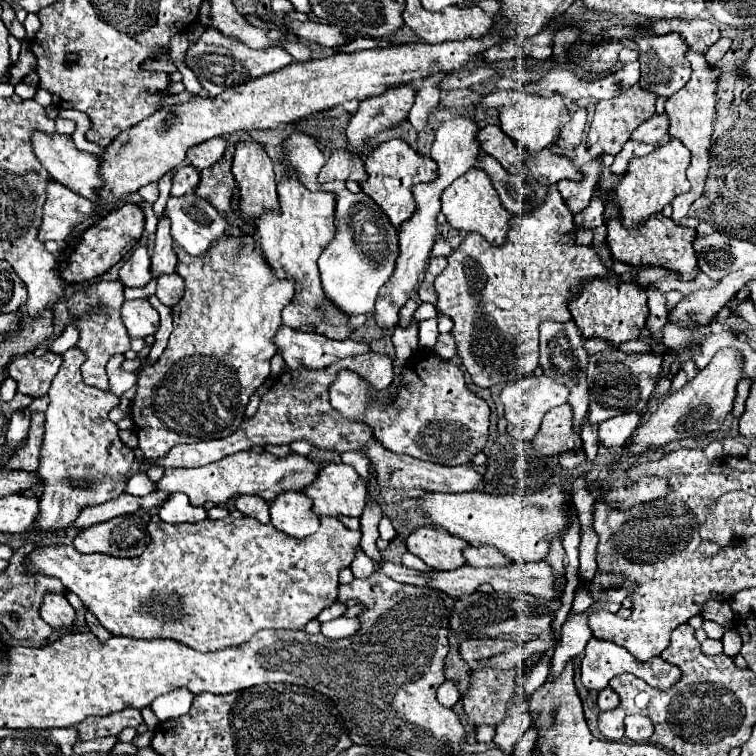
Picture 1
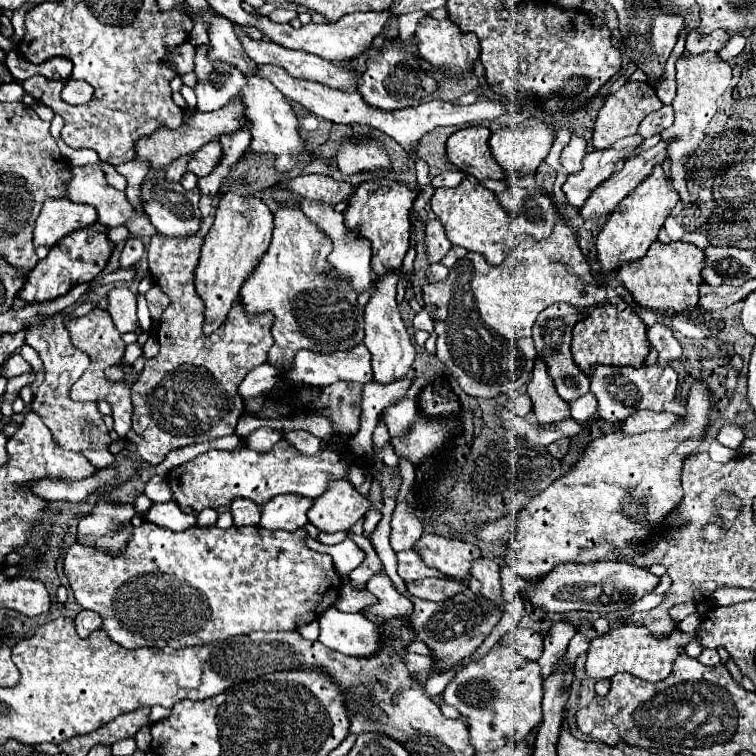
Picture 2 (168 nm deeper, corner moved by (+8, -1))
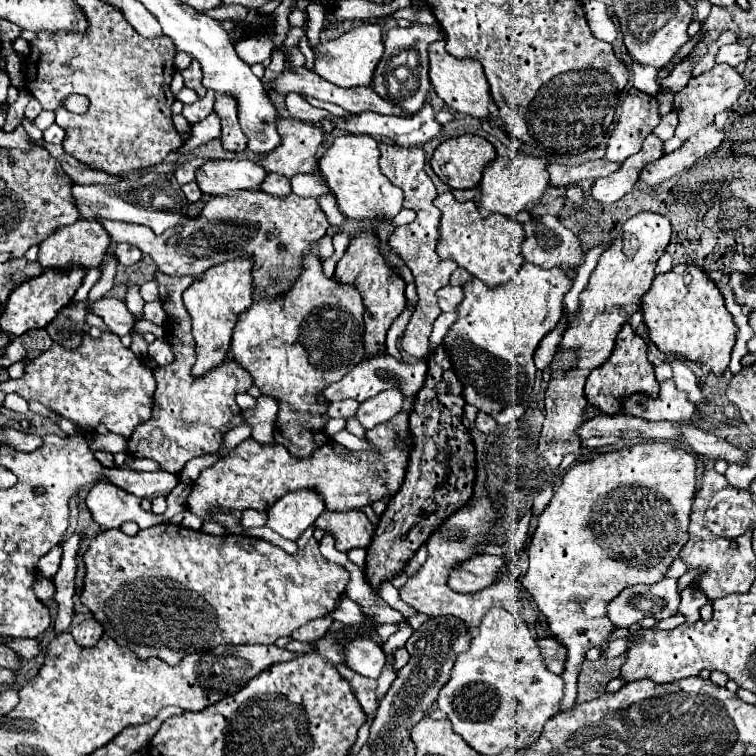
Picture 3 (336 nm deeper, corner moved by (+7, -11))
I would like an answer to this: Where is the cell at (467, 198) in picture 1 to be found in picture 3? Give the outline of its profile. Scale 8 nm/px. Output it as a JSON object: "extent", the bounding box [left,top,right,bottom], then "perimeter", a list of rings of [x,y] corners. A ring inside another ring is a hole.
{"extent":[433,190,525,288],"perimeter":[[[451,190],[439,194],[433,204],[443,214],[441,224],[439,224],[441,242],[437,246],[437,254],[441,258],[457,262],[457,266],[465,268],[473,278],[483,280],[489,288],[511,280],[519,272],[519,268],[523,266],[521,244],[525,242],[525,232],[523,232],[521,224],[517,224],[515,220],[501,216],[501,214],[493,214],[487,220],[483,220],[481,214],[477,212],[475,202],[471,202],[471,200],[457,202],[453,198]]]}

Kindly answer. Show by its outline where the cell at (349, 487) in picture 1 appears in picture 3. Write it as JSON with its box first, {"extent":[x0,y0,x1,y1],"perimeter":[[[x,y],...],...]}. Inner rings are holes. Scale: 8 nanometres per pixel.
{"extent":[315,510,375,552],"perimeter":[[[325,510],[317,518],[315,526],[321,530],[329,530],[337,538],[335,548],[339,552],[349,552],[353,548],[367,548],[375,532],[375,524],[371,524],[361,510],[349,510],[349,512]]]}

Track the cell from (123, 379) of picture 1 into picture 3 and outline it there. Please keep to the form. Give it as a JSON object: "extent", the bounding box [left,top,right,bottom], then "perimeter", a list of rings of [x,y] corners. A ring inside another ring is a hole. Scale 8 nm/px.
{"extent":[131,332,147,356],"perimeter":[[[133,332],[131,334],[133,336],[133,342],[131,342],[131,350],[137,354],[137,356],[145,356],[147,354],[147,342],[145,342],[145,338],[143,338],[143,334],[139,334],[139,332]]]}

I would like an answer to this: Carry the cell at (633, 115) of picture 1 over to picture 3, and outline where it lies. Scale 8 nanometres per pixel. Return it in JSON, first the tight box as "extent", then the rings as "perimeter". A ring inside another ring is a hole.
{"extent":[607,88,659,162],"perimeter":[[[631,88],[621,106],[617,128],[613,130],[607,146],[607,160],[623,162],[633,152],[639,152],[645,136],[659,124],[657,100],[645,92]]]}

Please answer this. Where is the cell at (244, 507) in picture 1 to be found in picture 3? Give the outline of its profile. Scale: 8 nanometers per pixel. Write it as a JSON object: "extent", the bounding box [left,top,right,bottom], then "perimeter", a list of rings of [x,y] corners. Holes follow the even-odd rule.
{"extent":[241,510,267,528],"perimeter":[[[245,510],[241,516],[241,524],[245,528],[253,528],[253,526],[263,526],[267,520],[267,512],[261,510]]]}

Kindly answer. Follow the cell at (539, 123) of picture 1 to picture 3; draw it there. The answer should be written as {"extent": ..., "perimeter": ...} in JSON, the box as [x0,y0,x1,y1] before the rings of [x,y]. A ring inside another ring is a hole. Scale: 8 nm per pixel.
{"extent":[475,154,549,218],"perimeter":[[[521,154],[521,156],[515,156],[515,158],[497,156],[483,170],[483,178],[479,182],[481,198],[475,204],[481,212],[481,218],[489,218],[491,214],[503,214],[503,216],[515,218],[531,202],[539,200],[547,186],[549,186],[549,174],[547,174],[545,158],[533,158],[533,156],[527,156],[527,154]]]}

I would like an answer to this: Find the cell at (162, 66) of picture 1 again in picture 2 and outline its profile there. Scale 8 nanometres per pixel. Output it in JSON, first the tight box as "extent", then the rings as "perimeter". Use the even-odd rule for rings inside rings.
{"extent":[166,40,196,74],"perimeter":[[[186,40],[184,44],[176,46],[176,50],[170,50],[166,64],[172,66],[178,74],[186,74],[194,70],[194,52],[196,48]]]}

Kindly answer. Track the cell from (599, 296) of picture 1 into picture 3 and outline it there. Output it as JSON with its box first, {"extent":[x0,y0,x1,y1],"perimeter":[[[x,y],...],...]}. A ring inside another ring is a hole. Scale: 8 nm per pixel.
{"extent":[585,324,659,416],"perimeter":[[[625,324],[621,328],[621,332],[617,334],[617,344],[615,344],[611,358],[601,368],[595,368],[589,374],[587,384],[585,384],[585,396],[593,408],[597,408],[599,412],[603,412],[607,416],[615,416],[615,414],[623,412],[623,400],[635,392],[653,398],[659,392],[659,382],[653,374],[653,364],[647,360],[645,340],[639,338],[631,330],[629,324]]]}

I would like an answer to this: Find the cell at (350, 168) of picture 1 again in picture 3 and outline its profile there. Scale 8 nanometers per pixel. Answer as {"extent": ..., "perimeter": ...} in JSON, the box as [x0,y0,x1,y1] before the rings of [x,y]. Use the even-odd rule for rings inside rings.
{"extent":[99,190,329,300],"perimeter":[[[241,190],[231,196],[213,198],[203,206],[195,220],[169,228],[161,236],[155,236],[149,228],[139,224],[99,222],[107,228],[115,244],[127,242],[137,246],[143,254],[149,254],[157,264],[157,270],[167,276],[201,278],[207,268],[223,264],[225,260],[253,260],[253,300],[275,300],[289,292],[301,274],[301,258],[329,228],[315,198],[299,198],[295,194],[277,198],[261,190]]]}

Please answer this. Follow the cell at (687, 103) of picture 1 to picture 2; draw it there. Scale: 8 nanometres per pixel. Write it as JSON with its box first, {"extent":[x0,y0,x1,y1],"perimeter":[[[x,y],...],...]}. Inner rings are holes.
{"extent":[662,52,732,206],"perimeter":[[[716,52],[698,54],[698,56],[680,56],[676,60],[676,98],[672,102],[674,108],[674,124],[662,132],[662,140],[670,140],[668,144],[668,158],[672,162],[672,184],[680,192],[680,200],[684,206],[690,202],[688,186],[686,186],[686,162],[694,154],[694,150],[700,146],[700,142],[706,138],[706,126],[712,120],[712,116],[718,112],[718,98],[726,92],[732,78],[732,68],[728,62],[724,62]]]}

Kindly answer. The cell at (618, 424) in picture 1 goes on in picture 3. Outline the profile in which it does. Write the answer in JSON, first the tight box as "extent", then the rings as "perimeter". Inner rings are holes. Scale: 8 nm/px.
{"extent":[681,424,747,464],"perimeter":[[[681,424],[681,434],[683,434],[683,442],[687,442],[701,456],[707,456],[711,460],[725,460],[729,464],[731,462],[735,462],[735,464],[747,462],[747,456],[741,448],[729,444],[723,438],[717,438],[715,434],[699,430],[691,424]]]}

